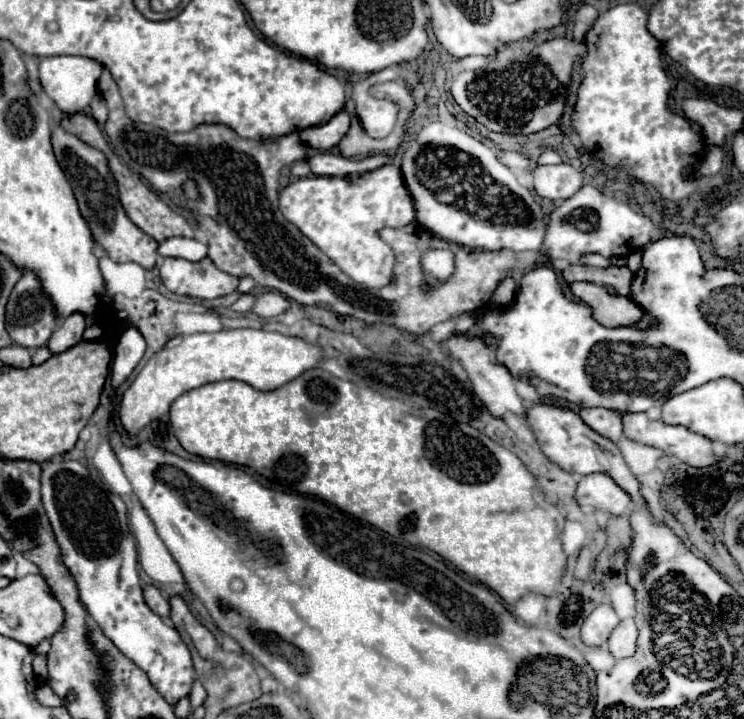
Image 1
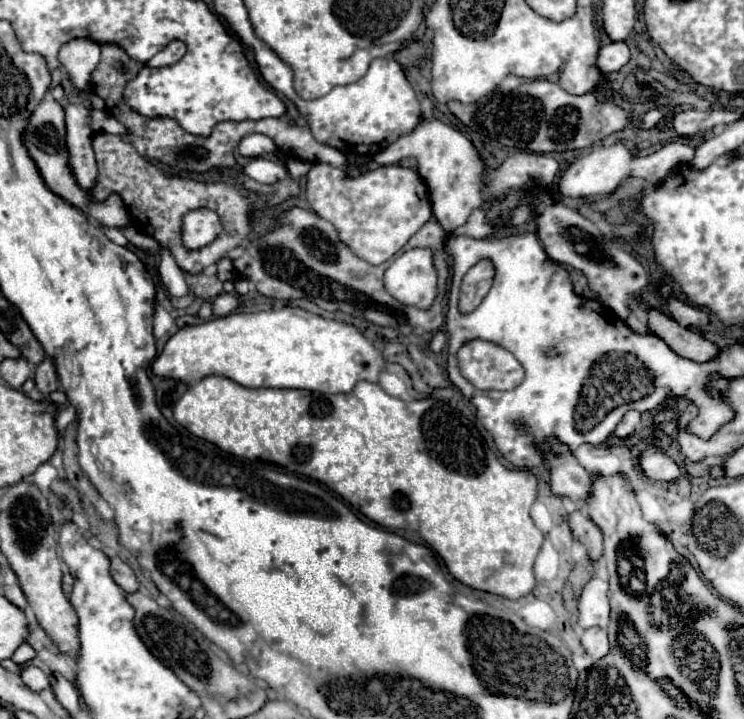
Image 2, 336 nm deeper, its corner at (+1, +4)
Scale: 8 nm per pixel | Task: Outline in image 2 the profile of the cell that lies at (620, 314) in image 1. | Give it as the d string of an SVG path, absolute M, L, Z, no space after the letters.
M649 308L647 312L647 328L651 334L661 338L675 354L681 358L689 358L695 362L707 362L717 356L719 348L705 340L701 334L679 326L669 314L657 308Z

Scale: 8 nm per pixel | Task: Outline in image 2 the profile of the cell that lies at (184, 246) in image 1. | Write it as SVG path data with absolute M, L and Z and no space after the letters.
M221 258L217 262L217 278L219 280L233 280L235 278L235 270L231 264L231 258Z

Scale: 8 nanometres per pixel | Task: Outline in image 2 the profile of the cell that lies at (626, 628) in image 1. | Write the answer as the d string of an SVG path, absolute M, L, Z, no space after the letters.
M587 628L581 632L581 644L595 660L605 658L609 654L609 638L603 628Z

